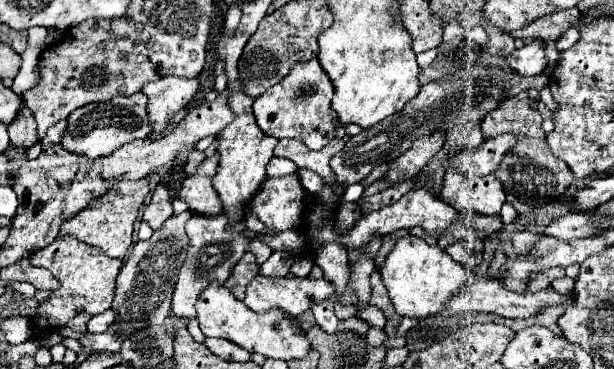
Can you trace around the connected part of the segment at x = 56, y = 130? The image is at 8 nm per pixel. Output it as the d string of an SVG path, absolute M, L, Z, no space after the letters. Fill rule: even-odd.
M58 121L58 125L52 125L48 131L46 131L46 137L40 141L42 149L48 149L52 145L58 143L58 137L62 135L62 131L66 129L66 121Z

